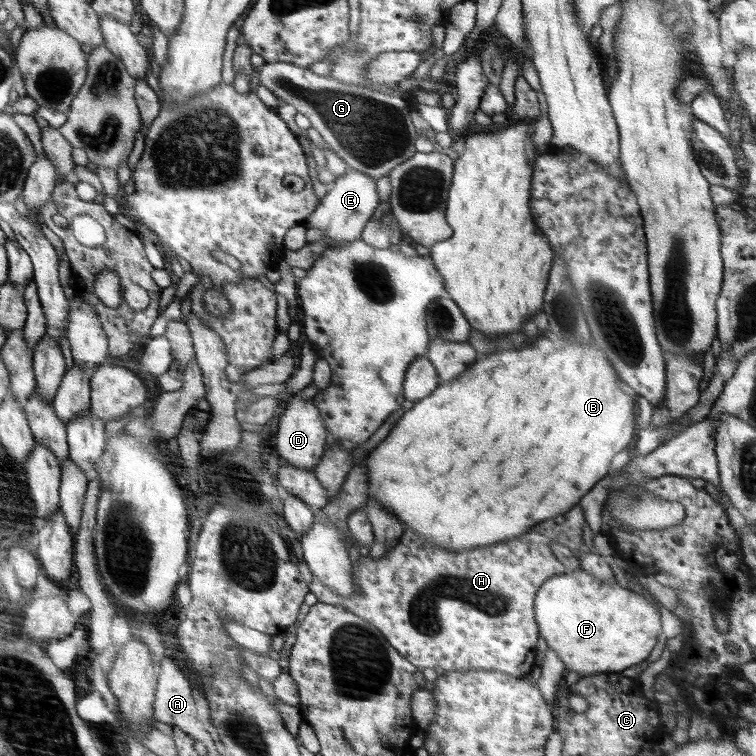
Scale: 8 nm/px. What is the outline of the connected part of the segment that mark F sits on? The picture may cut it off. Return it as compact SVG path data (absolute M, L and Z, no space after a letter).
M582 568L569 573L564 572L559 575L551 576L550 579L546 580L545 584L538 589L534 606L536 606L538 634L546 640L548 648L552 649L552 651L556 651L556 654L560 657L560 661L564 663L564 666L569 671L576 671L580 674L584 674L584 676L600 673L618 673L624 669L629 669L631 666L634 666L634 664L640 664L640 662L654 650L654 646L658 644L658 634L662 634L660 612L658 612L658 608L656 608L650 600L646 600L642 594L635 593L632 587L622 587L617 582L614 583L613 579L598 579Z

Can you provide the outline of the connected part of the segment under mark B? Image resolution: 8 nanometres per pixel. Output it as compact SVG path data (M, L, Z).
M552 332L542 334L540 338L530 342L530 348L524 350L502 350L480 356L476 364L470 365L461 376L448 382L439 384L432 394L413 403L410 410L396 421L389 435L382 440L368 456L368 494L382 504L388 511L392 511L404 528L410 527L419 538L425 538L432 545L460 551L460 549L472 549L482 547L498 541L506 541L518 537L520 532L530 532L530 526L554 517L565 514L598 482L602 476L607 476L608 468L612 464L612 458L622 452L636 434L636 406L635 396L628 396L620 390L620 377L614 369L613 363L606 357L604 351L592 340L590 344L574 342L572 346L566 344L566 340L554 336Z

